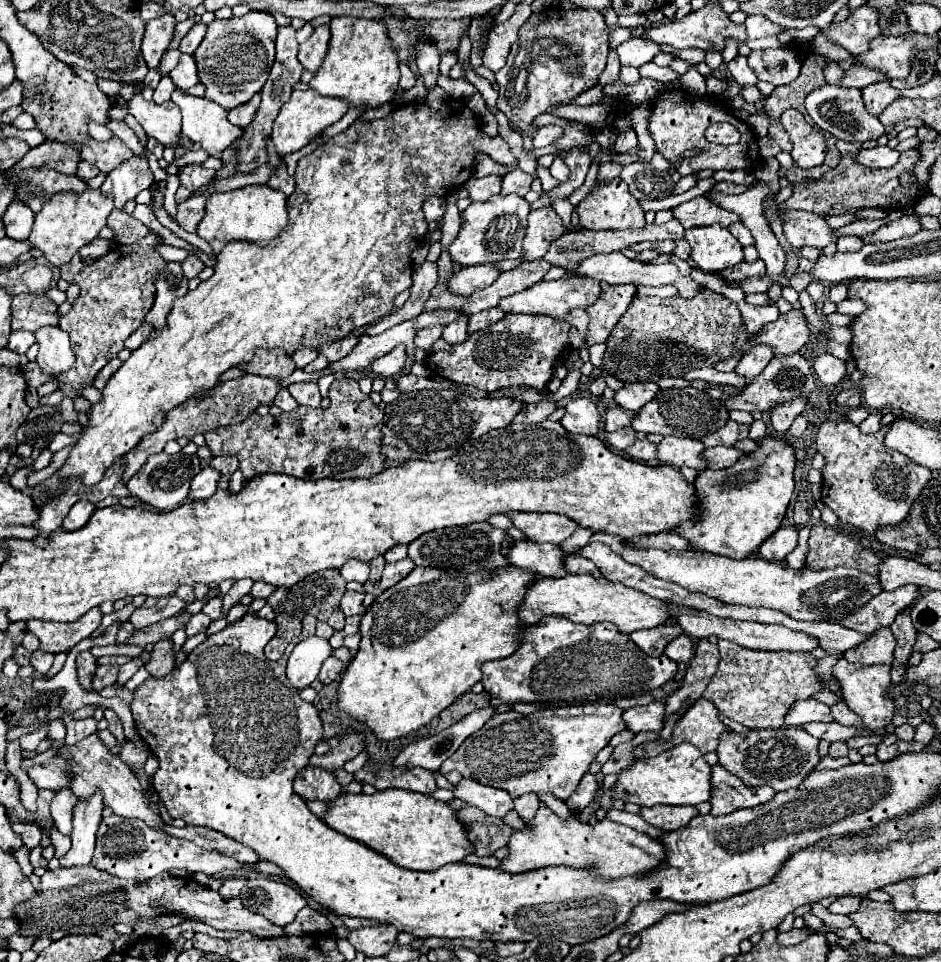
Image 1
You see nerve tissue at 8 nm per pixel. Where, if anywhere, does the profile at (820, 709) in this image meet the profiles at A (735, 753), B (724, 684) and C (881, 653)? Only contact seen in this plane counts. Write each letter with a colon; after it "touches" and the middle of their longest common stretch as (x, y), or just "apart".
A: touches (793, 725)
B: touches (790, 707)
C: apart

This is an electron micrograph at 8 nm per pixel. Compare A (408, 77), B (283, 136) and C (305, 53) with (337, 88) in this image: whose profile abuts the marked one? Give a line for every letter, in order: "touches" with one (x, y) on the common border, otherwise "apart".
A: touches (399, 75)
B: touches (330, 96)
C: touches (326, 51)

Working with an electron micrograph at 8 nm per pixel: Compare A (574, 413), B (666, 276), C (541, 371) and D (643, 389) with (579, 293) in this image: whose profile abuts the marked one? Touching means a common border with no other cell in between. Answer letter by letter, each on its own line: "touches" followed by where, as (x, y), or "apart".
A: apart
B: touches (586, 276)
C: touches (545, 314)
D: apart

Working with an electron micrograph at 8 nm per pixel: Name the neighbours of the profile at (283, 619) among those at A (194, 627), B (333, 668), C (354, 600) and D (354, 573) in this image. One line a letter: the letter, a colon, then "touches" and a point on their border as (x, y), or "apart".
A: apart
B: apart
C: touches (340, 605)
D: touches (341, 576)

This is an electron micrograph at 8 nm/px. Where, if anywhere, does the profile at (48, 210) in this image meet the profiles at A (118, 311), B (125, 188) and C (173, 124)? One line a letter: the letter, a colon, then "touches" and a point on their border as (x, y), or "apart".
A: touches (69, 260)
B: touches (108, 194)
C: apart

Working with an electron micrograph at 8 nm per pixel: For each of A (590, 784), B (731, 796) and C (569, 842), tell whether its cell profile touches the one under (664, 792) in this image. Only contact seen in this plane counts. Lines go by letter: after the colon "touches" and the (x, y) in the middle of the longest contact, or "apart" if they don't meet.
A: apart
B: touches (711, 784)
C: apart

